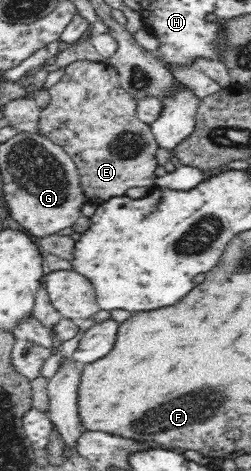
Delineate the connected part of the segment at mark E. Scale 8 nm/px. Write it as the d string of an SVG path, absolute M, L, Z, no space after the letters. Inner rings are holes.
M77 60L71 62L65 69L65 73L60 77L59 81L48 89L50 94L50 103L40 112L38 120L38 133L52 142L58 143L72 158L78 167L83 194L87 197L87 201L94 206L100 206L106 203L110 198L126 195L126 191L135 187L154 187L154 178L156 178L156 150L160 147L155 139L151 126L136 118L137 98L130 94L128 90L124 90L119 83L119 76L114 67L106 62L92 62L88 60Z

